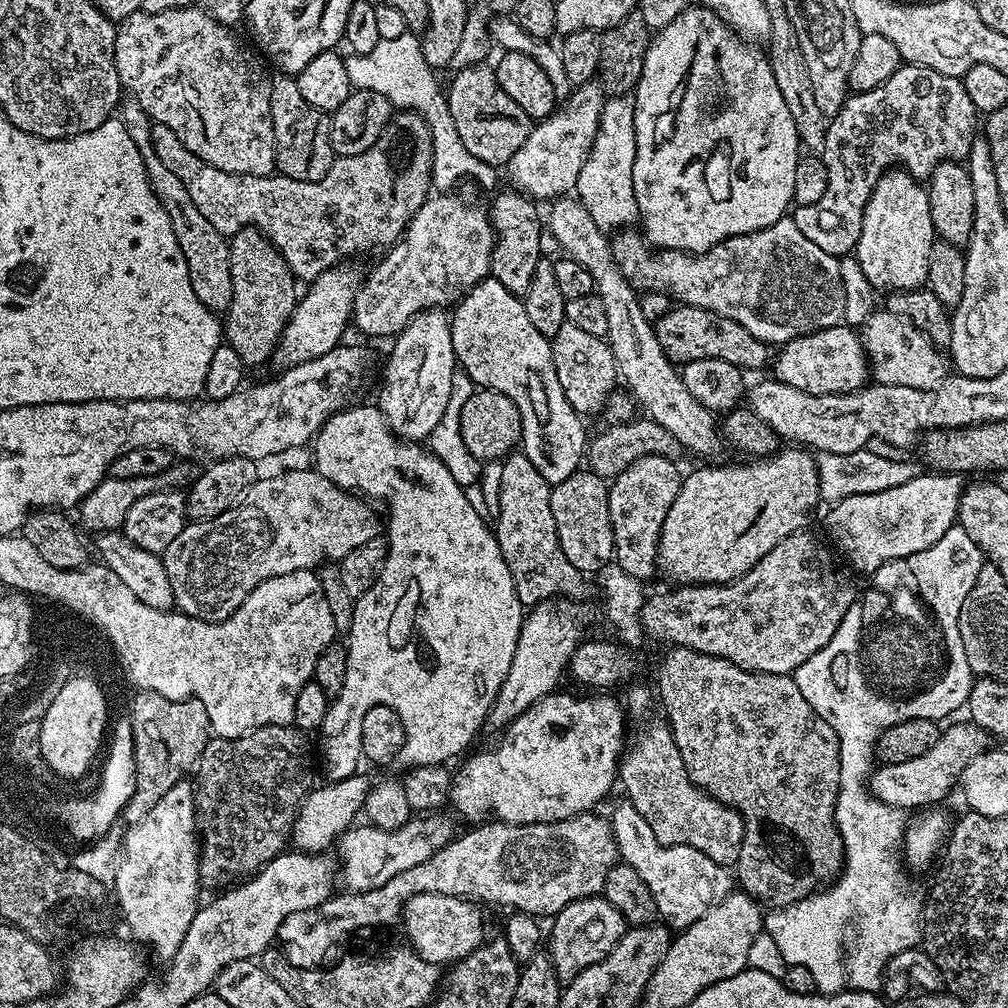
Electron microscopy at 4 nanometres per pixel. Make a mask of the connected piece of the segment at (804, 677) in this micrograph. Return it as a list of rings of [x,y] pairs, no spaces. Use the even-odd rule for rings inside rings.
[[[852,612],[848,620],[842,618],[834,638],[830,638],[830,642],[826,642],[826,646],[818,650],[818,654],[806,658],[806,662],[802,662],[802,666],[798,666],[794,673],[798,690],[802,690],[802,698],[806,698],[806,702],[810,702],[815,712],[826,722],[830,722],[830,726],[838,734],[840,793],[836,799],[836,825],[844,843],[843,869],[823,890],[817,890],[806,899],[788,904],[784,908],[771,909],[762,920],[763,931],[774,938],[786,964],[806,966],[806,970],[814,974],[816,992],[820,994],[879,993],[884,987],[884,968],[890,958],[894,958],[894,954],[902,954],[902,950],[917,947],[922,940],[922,900],[908,889],[908,884],[900,873],[902,860],[898,849],[906,831],[905,813],[899,808],[881,804],[866,783],[874,771],[876,740],[881,731],[898,722],[906,722],[906,718],[916,718],[916,700],[912,700],[911,704],[887,703],[880,695],[873,694],[864,687],[855,662],[855,654],[860,652],[860,643],[856,641],[858,636],[856,612]]]

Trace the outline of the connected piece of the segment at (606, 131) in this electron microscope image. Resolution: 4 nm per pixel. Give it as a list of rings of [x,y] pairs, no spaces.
[[[631,95],[605,99],[598,134],[592,141],[592,148],[582,166],[582,174],[578,174],[578,182],[574,189],[590,218],[594,218],[594,222],[598,222],[598,226],[606,234],[611,233],[611,228],[624,230],[640,220],[638,198],[634,198],[635,109],[636,102]]]

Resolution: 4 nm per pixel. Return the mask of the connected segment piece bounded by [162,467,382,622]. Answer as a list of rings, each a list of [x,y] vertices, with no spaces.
[[[311,467],[308,468],[292,468],[289,472],[280,472],[277,476],[272,476],[266,480],[261,479],[254,486],[250,486],[248,493],[235,506],[222,514],[218,514],[213,520],[197,520],[185,523],[182,534],[178,534],[178,538],[174,538],[174,542],[170,542],[170,546],[166,546],[166,550],[162,553],[166,574],[170,578],[172,598],[175,607],[179,611],[183,612],[186,616],[193,616],[199,620],[210,620],[213,622],[225,620],[230,618],[230,614],[234,614],[234,610],[238,610],[238,606],[242,606],[242,602],[246,602],[246,598],[252,593],[254,586],[266,582],[266,578],[278,578],[278,574],[294,574],[294,570],[315,569],[325,562],[339,562],[346,558],[346,554],[350,554],[350,550],[358,550],[358,546],[373,543],[377,539],[375,536],[379,532],[381,535],[381,517],[380,520],[376,517],[376,512],[372,509],[375,507],[367,499],[351,492],[345,492],[343,488],[340,488],[334,482],[322,478],[320,472],[313,470]]]

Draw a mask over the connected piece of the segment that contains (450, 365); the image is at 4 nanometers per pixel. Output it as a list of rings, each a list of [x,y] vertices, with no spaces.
[[[444,310],[419,312],[395,337],[388,365],[384,368],[384,389],[378,407],[392,435],[409,442],[424,442],[446,414],[450,386],[458,370],[451,345],[450,316]]]

